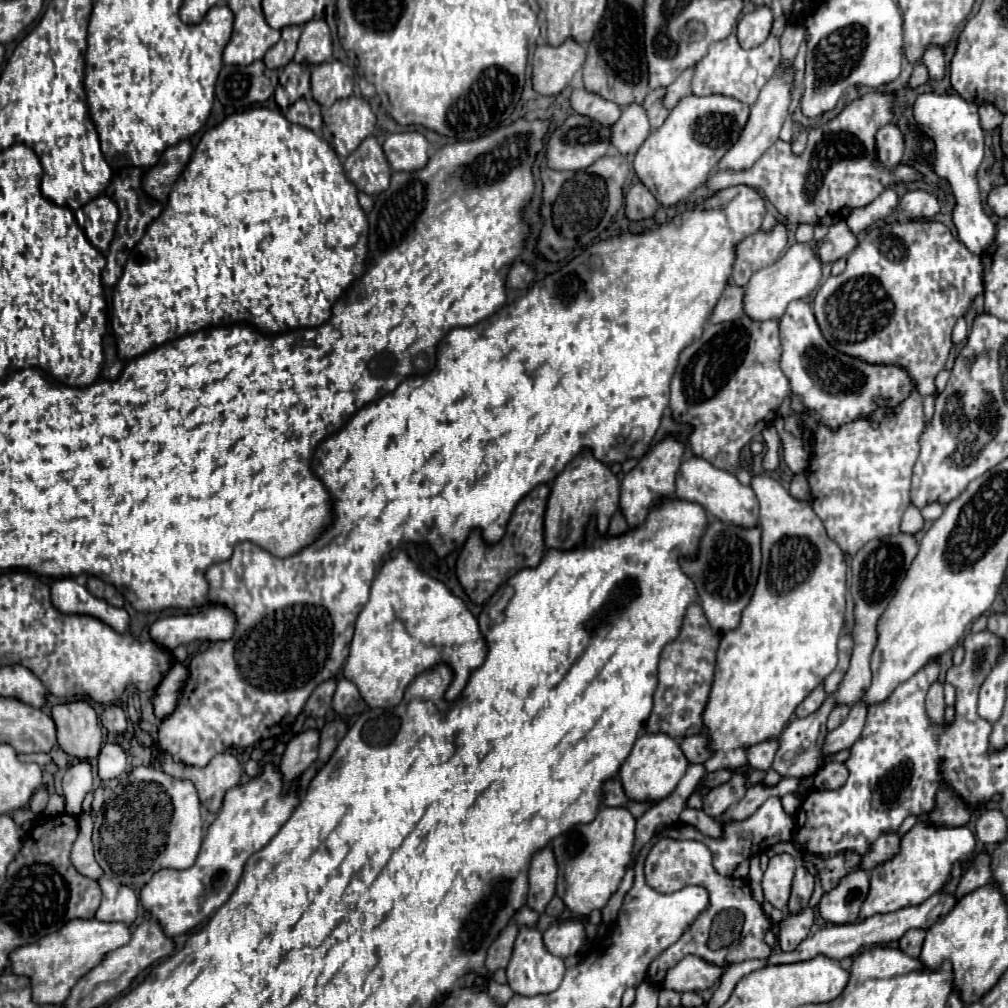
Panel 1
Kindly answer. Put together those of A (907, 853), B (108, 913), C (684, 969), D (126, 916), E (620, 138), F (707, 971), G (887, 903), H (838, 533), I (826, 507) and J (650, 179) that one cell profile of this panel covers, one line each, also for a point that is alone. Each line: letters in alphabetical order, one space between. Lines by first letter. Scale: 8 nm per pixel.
A G
B D
C F
E
H I
J

